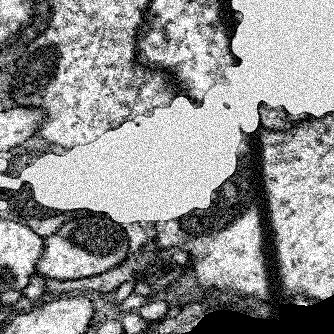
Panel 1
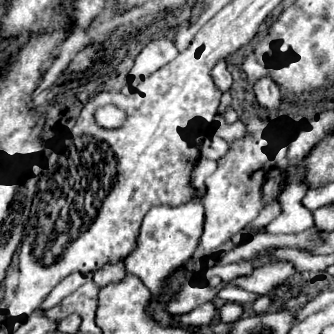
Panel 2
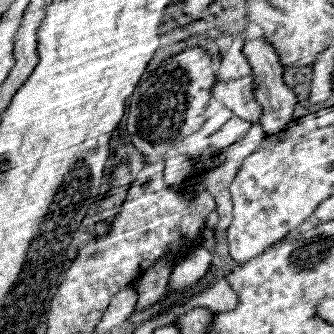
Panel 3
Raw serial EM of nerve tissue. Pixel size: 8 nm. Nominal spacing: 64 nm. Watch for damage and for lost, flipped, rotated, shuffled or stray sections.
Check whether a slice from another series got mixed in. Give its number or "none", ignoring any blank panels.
1

